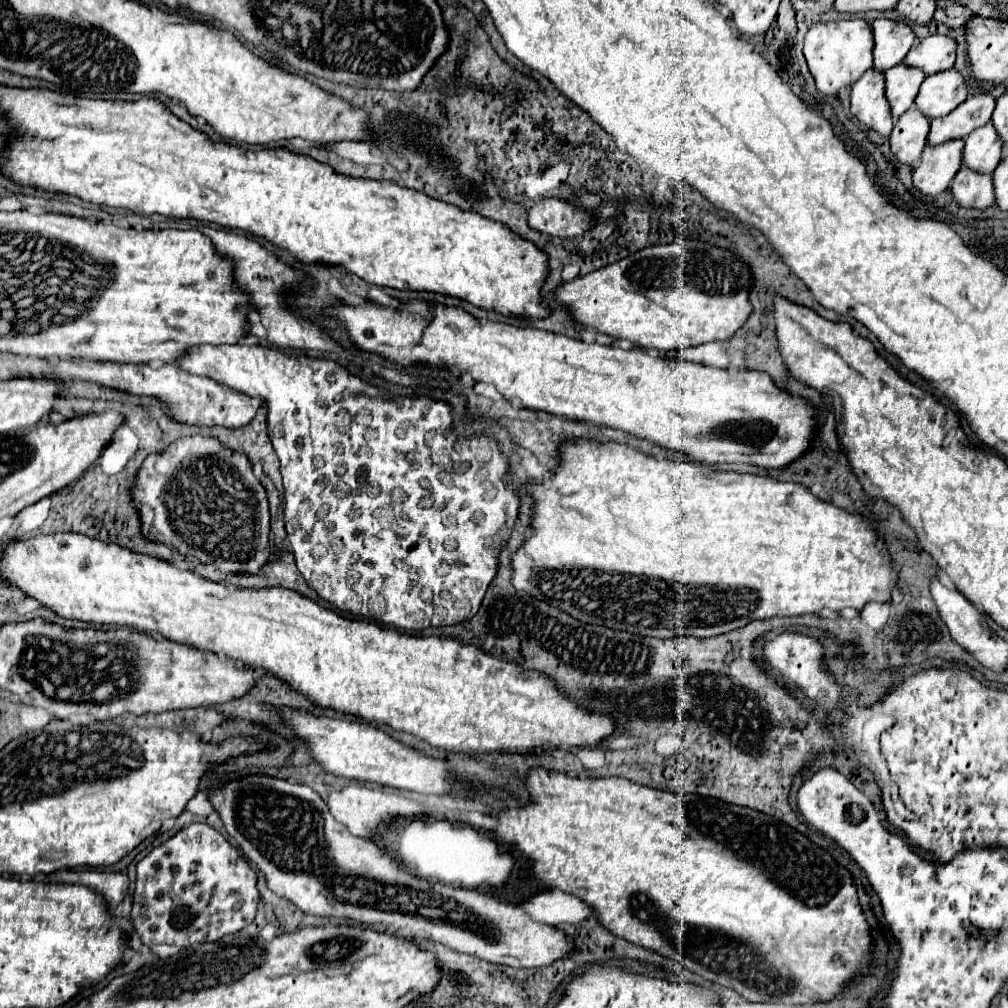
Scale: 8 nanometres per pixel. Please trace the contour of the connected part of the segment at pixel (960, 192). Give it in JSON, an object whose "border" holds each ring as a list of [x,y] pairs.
{"border":[[[961,167],[953,179],[951,191],[955,201],[971,209],[987,209],[995,203],[993,179],[989,173],[977,173],[969,167]]]}

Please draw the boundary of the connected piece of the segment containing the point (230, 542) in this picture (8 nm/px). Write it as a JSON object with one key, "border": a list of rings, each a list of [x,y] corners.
{"border":[[[179,437],[163,451],[151,453],[139,467],[131,493],[141,517],[141,535],[145,539],[173,547],[185,557],[195,557],[199,563],[211,563],[221,573],[255,573],[267,563],[267,559],[271,559],[267,493],[261,481],[253,475],[247,455],[229,449],[215,437]]]}

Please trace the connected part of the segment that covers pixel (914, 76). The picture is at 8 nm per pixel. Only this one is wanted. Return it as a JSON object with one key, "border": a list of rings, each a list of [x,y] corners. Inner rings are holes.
{"border":[[[897,63],[895,67],[887,69],[887,101],[891,105],[891,113],[895,119],[911,107],[923,79],[925,75],[917,67],[907,67],[905,63]]]}

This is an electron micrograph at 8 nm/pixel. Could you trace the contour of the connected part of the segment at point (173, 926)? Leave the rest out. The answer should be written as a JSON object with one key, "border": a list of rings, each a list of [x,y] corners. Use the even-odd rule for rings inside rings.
{"border":[[[193,823],[181,829],[163,845],[155,847],[143,861],[139,861],[131,921],[143,945],[153,947],[159,943],[167,943],[189,947],[193,943],[217,941],[223,935],[245,929],[249,923],[253,923],[259,901],[261,895],[257,891],[257,873],[251,869],[241,851],[207,823]]]}

